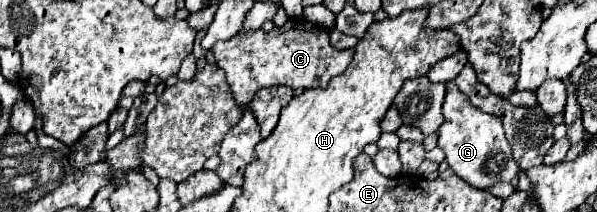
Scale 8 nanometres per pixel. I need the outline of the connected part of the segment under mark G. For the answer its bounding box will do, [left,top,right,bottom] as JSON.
[439,82,519,190]

